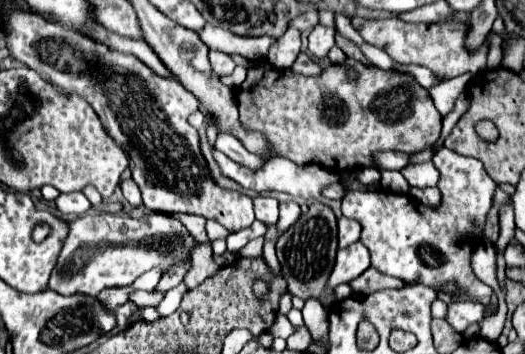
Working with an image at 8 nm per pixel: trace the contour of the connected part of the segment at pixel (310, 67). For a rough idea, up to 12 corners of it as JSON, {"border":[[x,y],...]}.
{"border":[[305,53],[293,67],[301,75],[319,75],[321,67]]}

